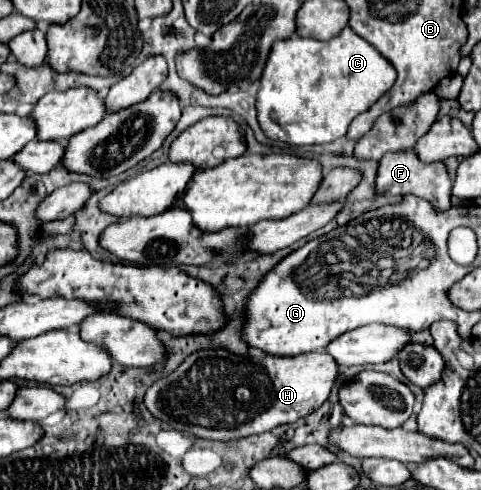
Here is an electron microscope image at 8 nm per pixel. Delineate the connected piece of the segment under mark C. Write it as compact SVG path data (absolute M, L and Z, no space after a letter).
M350 27L330 41L302 37L276 41L256 95L258 123L272 141L290 145L332 143L344 137L352 119L368 111L394 81L394 65L386 63L382 53Z

